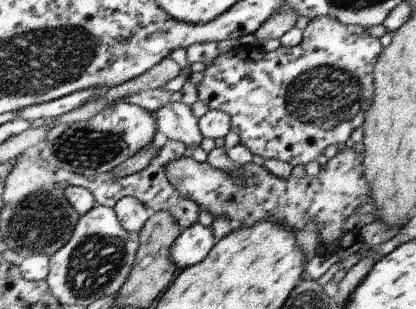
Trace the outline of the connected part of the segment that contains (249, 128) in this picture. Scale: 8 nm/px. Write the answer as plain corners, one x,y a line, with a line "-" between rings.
329,16
314,17
303,29
302,40
293,47
285,47
281,45
276,50
260,52
258,48
250,48
244,46
242,50
232,53
232,49
227,53
219,54
211,60
203,72
200,82
197,83
198,100
202,100
210,109
218,109
224,111
231,118
231,130
240,136
240,145
244,145
253,155
257,154
262,158
276,158
288,162
290,166
294,167
297,164
308,164
312,160
316,160
318,155
327,146
336,148
338,144
344,144
348,138
351,137
352,132
358,127
362,126
366,111
372,102
373,95
373,70
376,64
376,59
379,58
383,51
378,37
372,37
366,32
365,28
360,28
354,25
342,24
338,19

